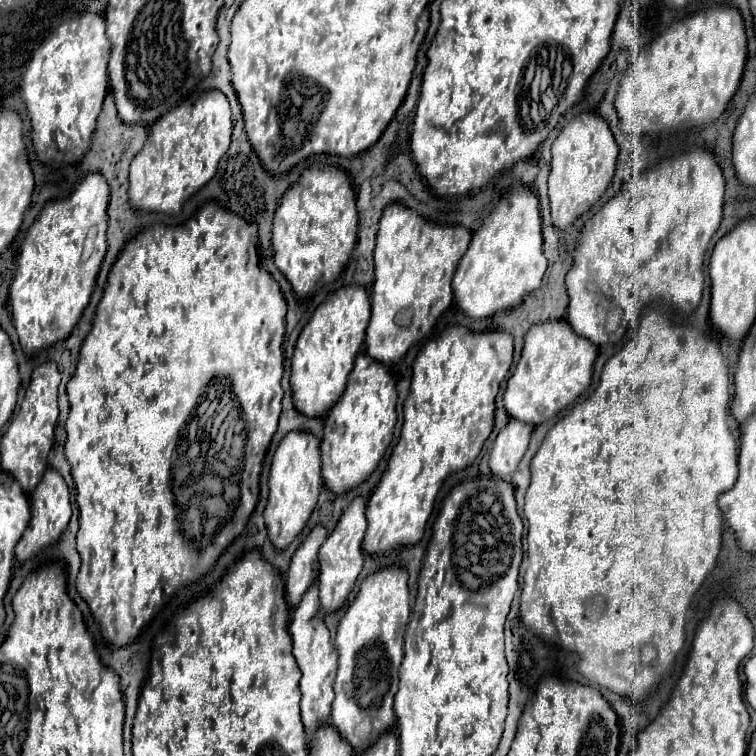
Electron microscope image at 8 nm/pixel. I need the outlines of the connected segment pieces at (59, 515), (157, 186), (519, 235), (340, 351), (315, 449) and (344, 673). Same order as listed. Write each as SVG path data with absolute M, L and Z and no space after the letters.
M47 468L41 482L37 484L37 488L31 494L31 520L27 530L23 532L15 554L19 562L25 562L27 558L35 556L41 548L53 544L59 540L59 536L63 534L63 530L67 528L71 518L71 504L69 504L69 488L65 484L65 480L61 478L61 474L55 468Z
M205 90L187 98L185 106L175 106L149 130L143 150L131 162L129 200L135 208L149 212L181 210L181 204L207 184L231 142L233 118L227 98L219 90Z
M513 184L471 236L469 248L453 276L455 304L471 318L489 318L521 304L541 284L545 268L539 200L535 200L531 188Z
M355 284L351 288L339 288L331 292L323 304L317 306L309 322L303 326L293 354L293 372L291 372L291 388L293 388L293 400L295 408L301 414L307 416L325 416L339 400L347 376L353 368L355 356L363 348L365 340L365 328L369 322L371 302L369 302L369 290L361 284Z
M289 432L277 446L269 472L269 504L263 512L269 538L275 548L283 550L303 530L309 514L317 504L317 496L323 488L319 440L311 432Z
M387 566L369 574L337 626L339 670L335 676L331 724L355 748L355 754L363 752L395 724L393 698L399 684L397 672L403 660L403 636L411 610L407 580L403 566Z

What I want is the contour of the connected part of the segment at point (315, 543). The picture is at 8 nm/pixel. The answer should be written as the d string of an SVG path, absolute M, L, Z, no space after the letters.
M319 524L315 526L309 536L303 540L303 544L295 550L291 564L289 564L289 574L287 574L287 586L285 586L285 594L291 606L295 606L303 592L307 590L307 586L317 578L319 574L319 560L317 560L317 552L321 548L321 544L327 538L327 530Z

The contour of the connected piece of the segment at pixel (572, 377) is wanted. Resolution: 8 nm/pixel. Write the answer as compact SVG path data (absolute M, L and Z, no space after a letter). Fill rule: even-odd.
M565 320L539 322L529 328L513 376L507 380L505 408L511 418L537 426L571 404L591 384L597 346L577 336Z

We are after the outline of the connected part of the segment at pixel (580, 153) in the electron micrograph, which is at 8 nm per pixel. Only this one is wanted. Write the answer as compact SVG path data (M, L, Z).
M583 112L569 120L565 128L555 138L549 176L549 200L551 200L551 218L555 228L567 228L583 212L587 212L607 190L617 162L617 144L609 130L609 122L595 114Z

